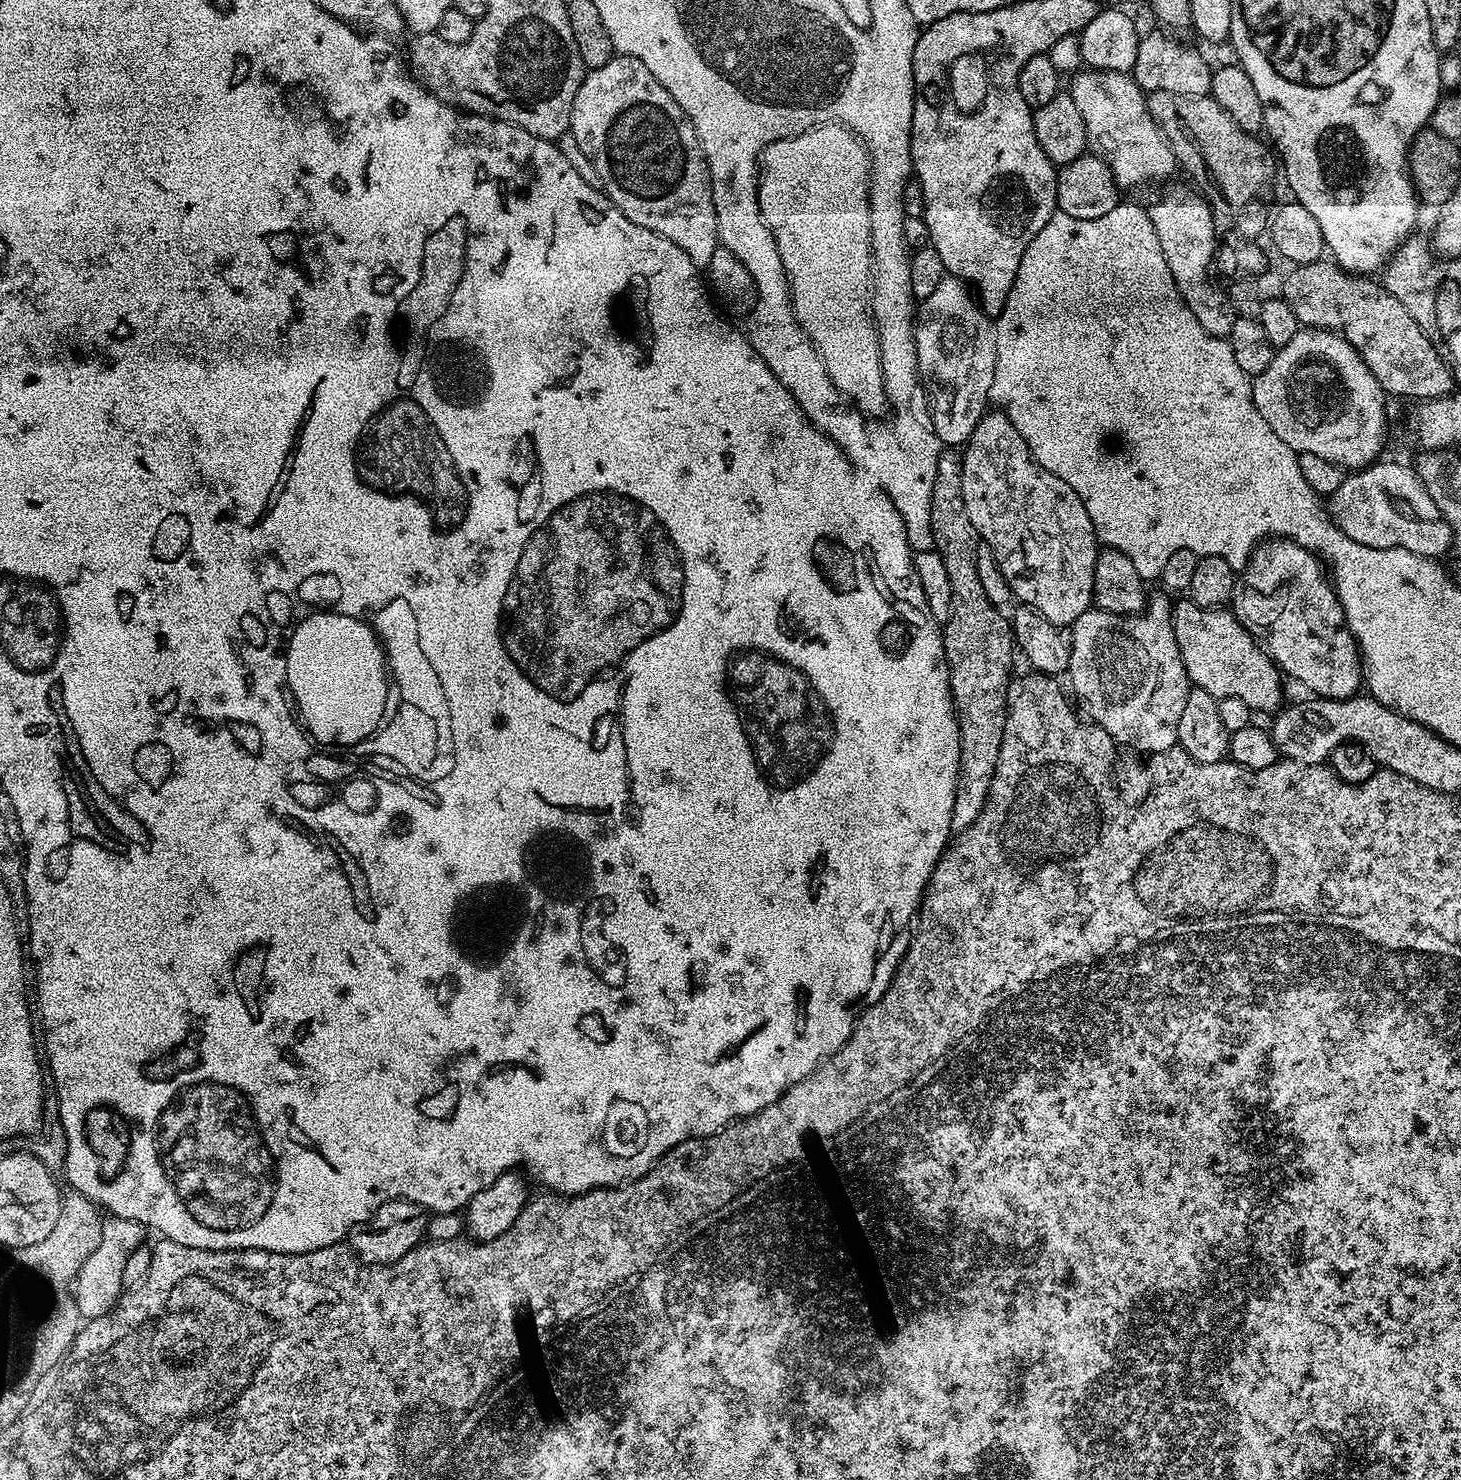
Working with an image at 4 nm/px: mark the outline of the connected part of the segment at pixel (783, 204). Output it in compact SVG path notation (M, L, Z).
M809 128L799 136L787 136L784 140L776 140L769 144L762 153L758 165L758 206L764 219L765 226L770 230L778 248L778 258L782 258L782 266L786 270L788 279L788 292L792 295L792 315L800 329L808 335L810 342L818 350L822 366L826 366L826 374L834 382L837 393L848 400L852 400L851 407L865 417L880 416L889 407L888 395L884 393L884 371L880 361L880 339L876 333L876 322L870 311L870 285L872 282L872 244L868 240L868 223L870 223L870 210L868 209L868 174L864 168L864 152L852 144L852 136L844 136L840 128L820 128L815 132Z

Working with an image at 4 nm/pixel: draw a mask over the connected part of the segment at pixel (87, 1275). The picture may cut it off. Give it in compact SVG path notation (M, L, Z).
M112 1216L103 1221L100 1244L88 1255L86 1262L80 1267L80 1275L74 1281L76 1308L85 1321L106 1314L120 1299L125 1291L122 1270L126 1270L126 1258L130 1258L130 1254L134 1254L134 1250L145 1243L144 1232L146 1233L145 1225L138 1223L137 1220Z

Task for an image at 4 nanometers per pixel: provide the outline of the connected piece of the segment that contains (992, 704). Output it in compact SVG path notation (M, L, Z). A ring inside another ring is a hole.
M941 451L938 458L930 526L932 547L941 558L952 591L952 609L948 620L942 624L942 631L948 681L952 687L952 707L960 727L960 776L956 780L952 827L963 830L969 828L982 813L998 762L1014 641L1009 617L993 606L990 598L986 598L986 590L982 590L982 582L978 579L978 537L962 502L960 460L957 453L955 456L952 452L955 451Z

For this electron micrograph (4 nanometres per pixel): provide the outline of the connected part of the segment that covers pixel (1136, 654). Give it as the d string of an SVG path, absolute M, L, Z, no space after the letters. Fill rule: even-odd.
M1167 595L1164 596L1156 596L1153 600L1151 597L1145 603L1143 612L1135 616L1116 616L1093 606L1070 625L1072 649L1066 679L1072 683L1073 694L1092 715L1090 720L1093 725L1104 728L1115 738L1129 736L1144 754L1169 752L1177 747L1178 722L1182 718L1190 687L1186 666L1174 638L1174 604L1171 599L1167 600Z

